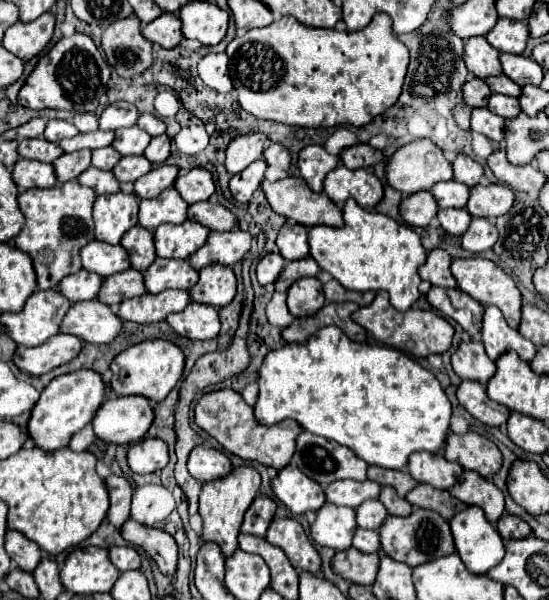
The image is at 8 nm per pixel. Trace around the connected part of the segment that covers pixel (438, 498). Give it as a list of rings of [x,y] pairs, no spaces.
[[[428,484],[416,486],[412,492],[406,494],[406,500],[416,510],[426,508],[426,510],[438,512],[444,520],[452,520],[460,510],[466,510],[466,504],[460,502],[458,498],[454,498],[448,490],[436,490]]]

